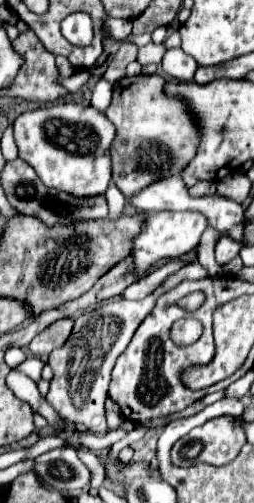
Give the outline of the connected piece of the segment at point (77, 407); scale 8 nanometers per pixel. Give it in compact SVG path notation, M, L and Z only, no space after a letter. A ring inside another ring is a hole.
M193 261L193 263L185 265L181 271L169 275L165 279L165 283L161 283L151 295L147 295L141 301L117 299L115 303L113 301L103 303L103 307L89 309L81 317L77 317L67 343L63 343L63 347L59 347L57 351L51 351L49 361L47 361L53 371L53 379L49 383L49 391L45 397L49 401L49 405L65 421L69 421L73 425L81 423L93 433L109 431L107 421L105 421L105 399L107 399L107 389L109 389L109 381L111 381L111 369L113 369L117 357L125 351L125 347L129 345L129 339L133 337L133 333L137 331L137 327L145 319L145 315L149 315L149 311L153 309L159 295L163 295L167 289L175 287L177 283L181 283L185 279L203 279L203 277L207 277L205 267L201 267L197 261ZM71 371L85 371L85 379L83 379L83 375L75 375Z

